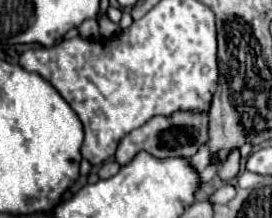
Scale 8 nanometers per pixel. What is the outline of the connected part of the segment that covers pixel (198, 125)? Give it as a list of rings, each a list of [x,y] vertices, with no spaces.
[[[177,111],[167,117],[159,115],[159,117],[153,117],[151,121],[147,121],[143,127],[127,133],[127,137],[123,137],[123,141],[119,141],[115,159],[119,165],[127,165],[135,157],[135,153],[139,153],[139,151],[147,151],[155,157],[177,157],[177,155],[191,157],[197,151],[197,147],[207,141],[207,135],[209,135],[207,113]]]

